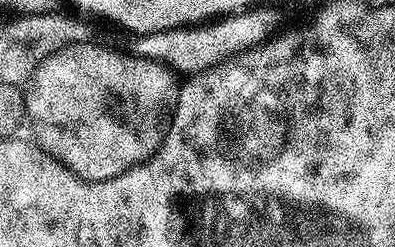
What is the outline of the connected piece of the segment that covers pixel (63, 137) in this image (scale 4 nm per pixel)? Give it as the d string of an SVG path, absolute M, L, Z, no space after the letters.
M95 44L66 45L61 51L49 54L32 71L23 94L26 120L29 129L31 125L35 132L34 140L39 148L83 181L113 179L149 160L167 134L180 87L176 74L162 60L151 55L134 57L131 53L118 53L107 45Z

